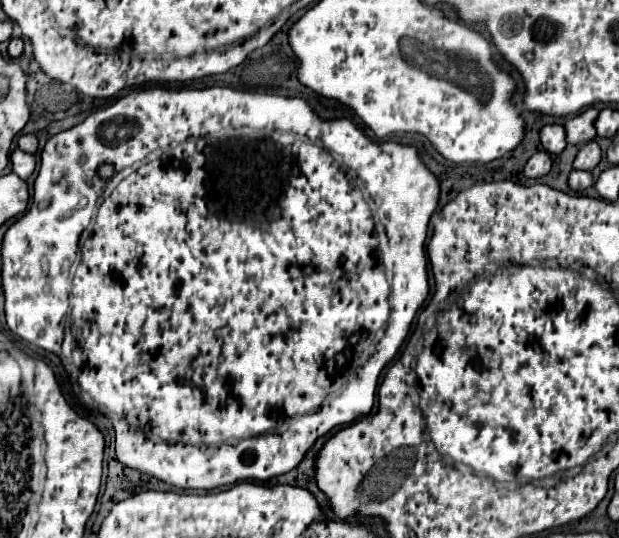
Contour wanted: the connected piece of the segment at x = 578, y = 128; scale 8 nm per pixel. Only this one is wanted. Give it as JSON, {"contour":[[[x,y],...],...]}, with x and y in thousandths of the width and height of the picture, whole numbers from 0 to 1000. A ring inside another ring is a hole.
{"contour":[[[950,199],[947,206],[940,206],[937,214],[924,217],[914,229],[914,243],[918,243],[918,266],[921,270],[943,270],[950,262],[956,262],[963,255],[963,221],[966,221],[966,203],[963,199]]]}

